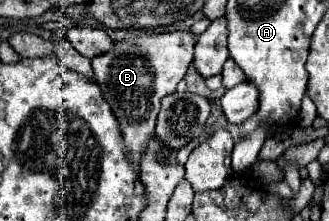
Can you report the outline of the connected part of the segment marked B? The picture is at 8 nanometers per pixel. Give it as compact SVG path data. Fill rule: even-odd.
M190 29L128 35L122 41L116 41L110 51L92 59L96 83L102 87L104 99L122 125L128 155L134 165L138 165L142 151L146 149L146 141L154 131L162 97L176 91L176 85L182 81L192 63L196 41L198 39Z

